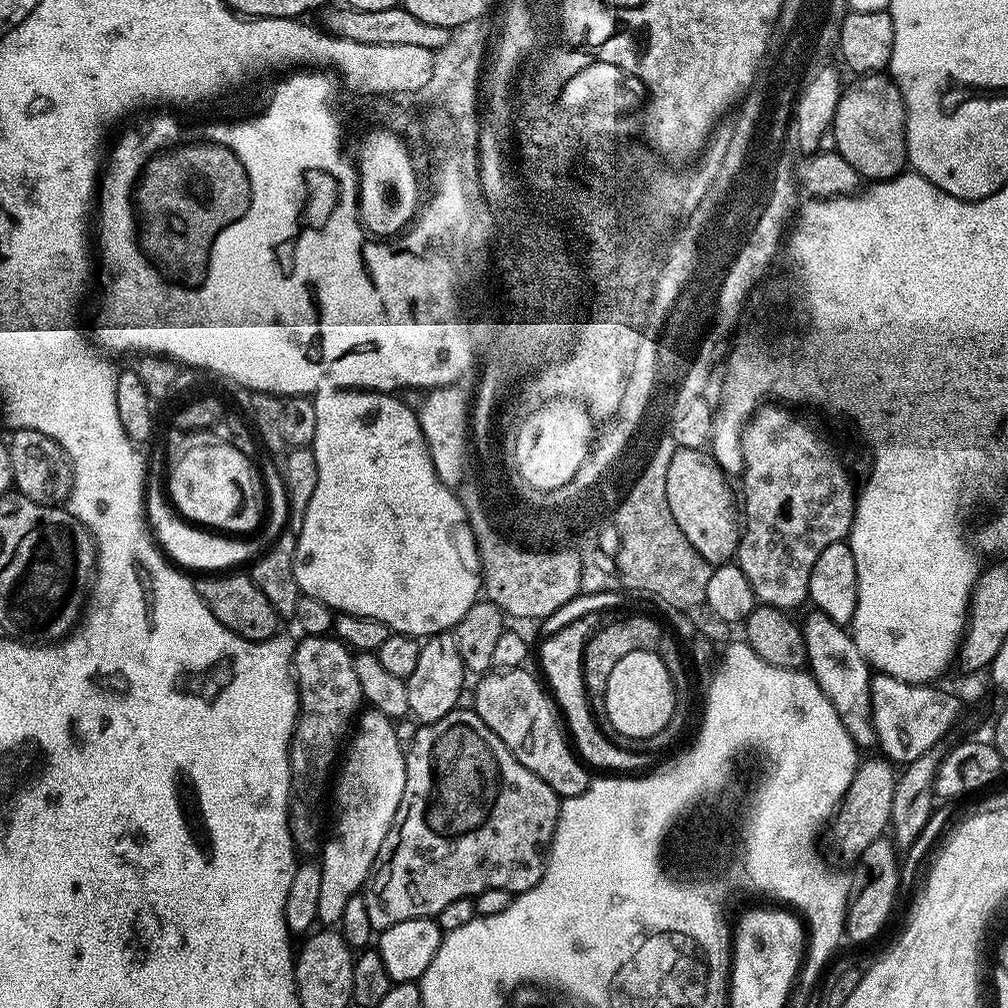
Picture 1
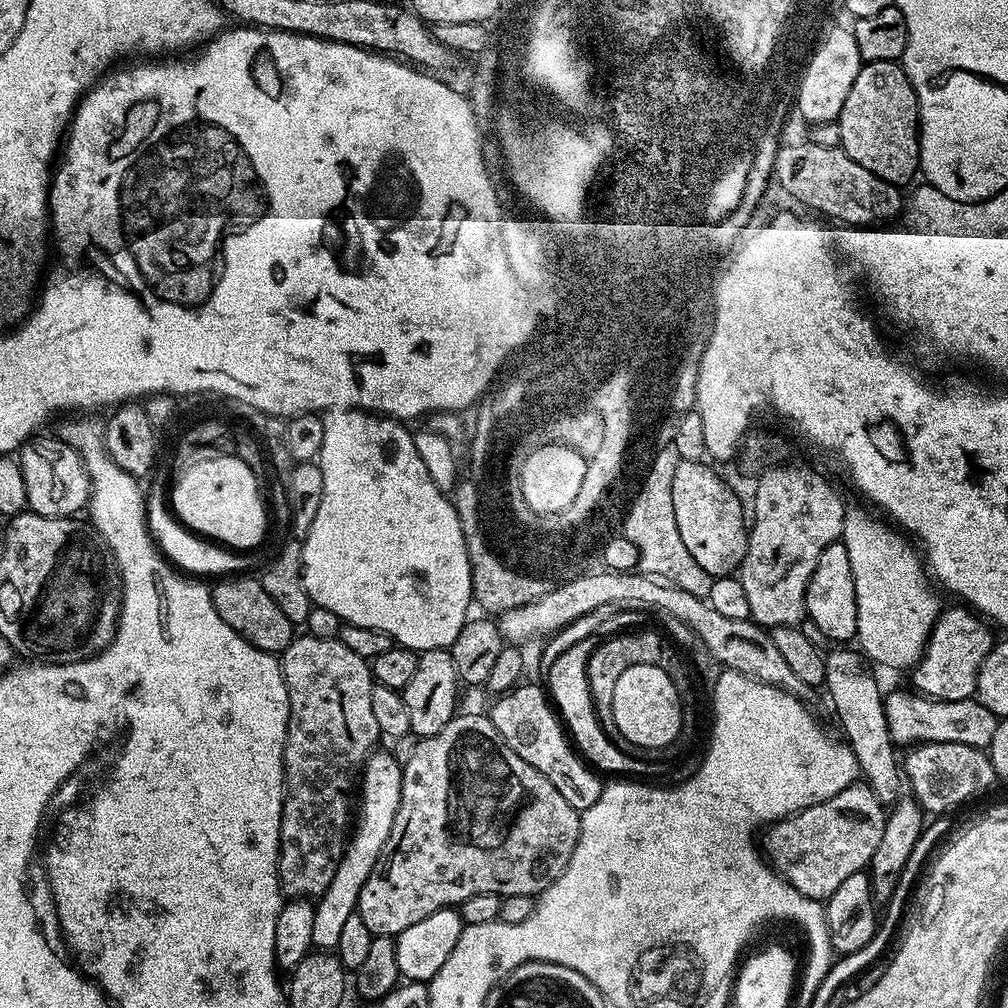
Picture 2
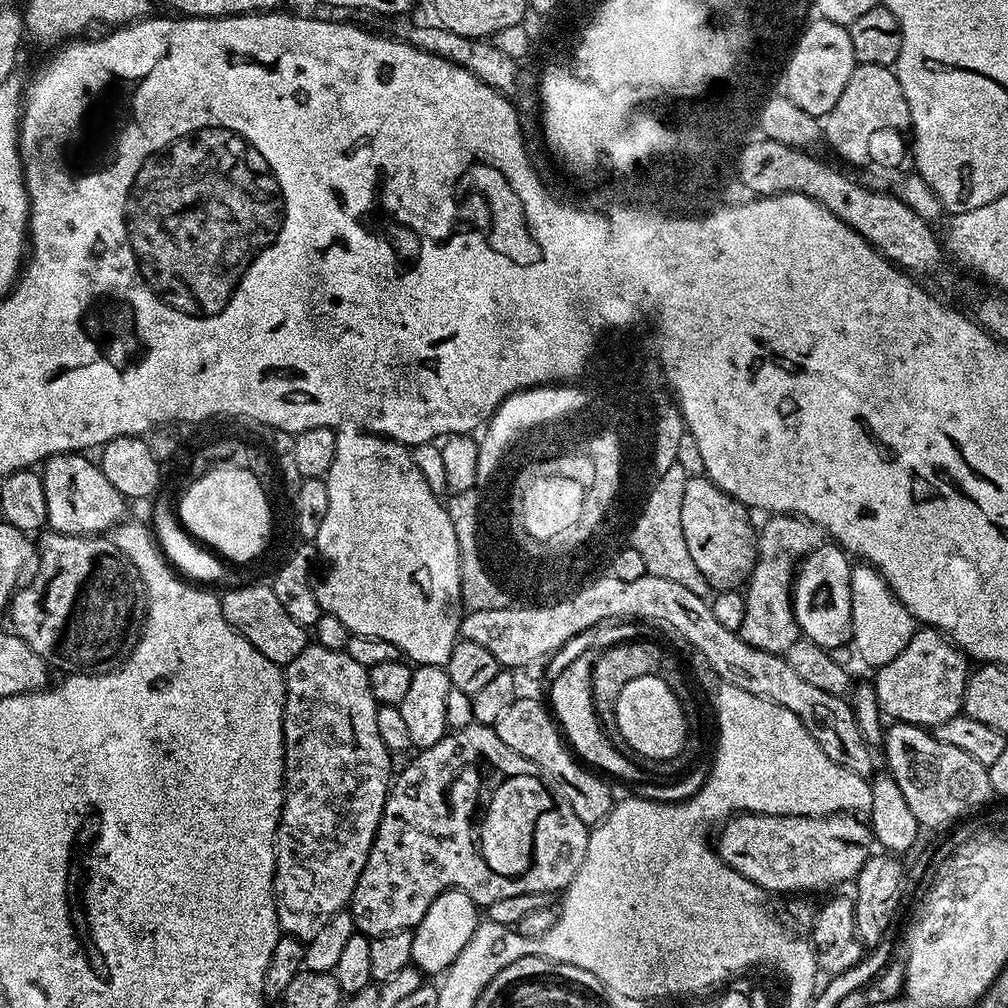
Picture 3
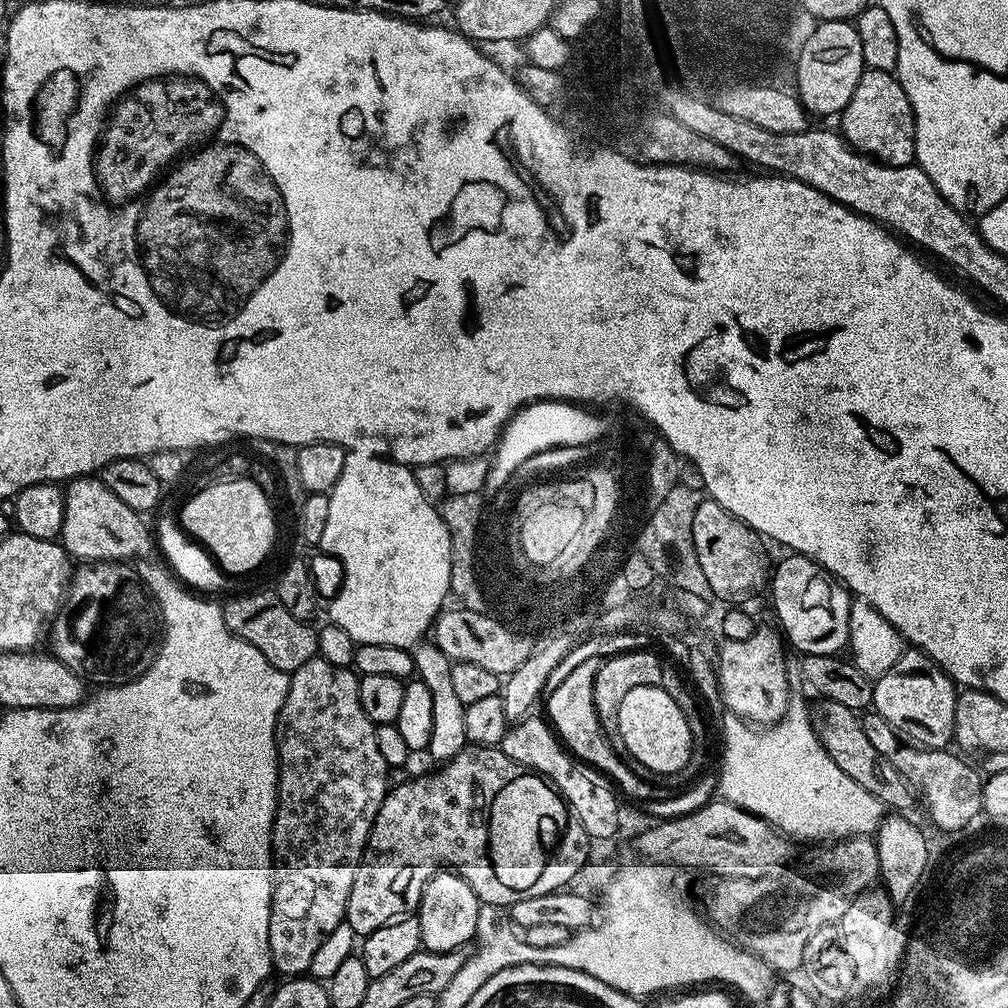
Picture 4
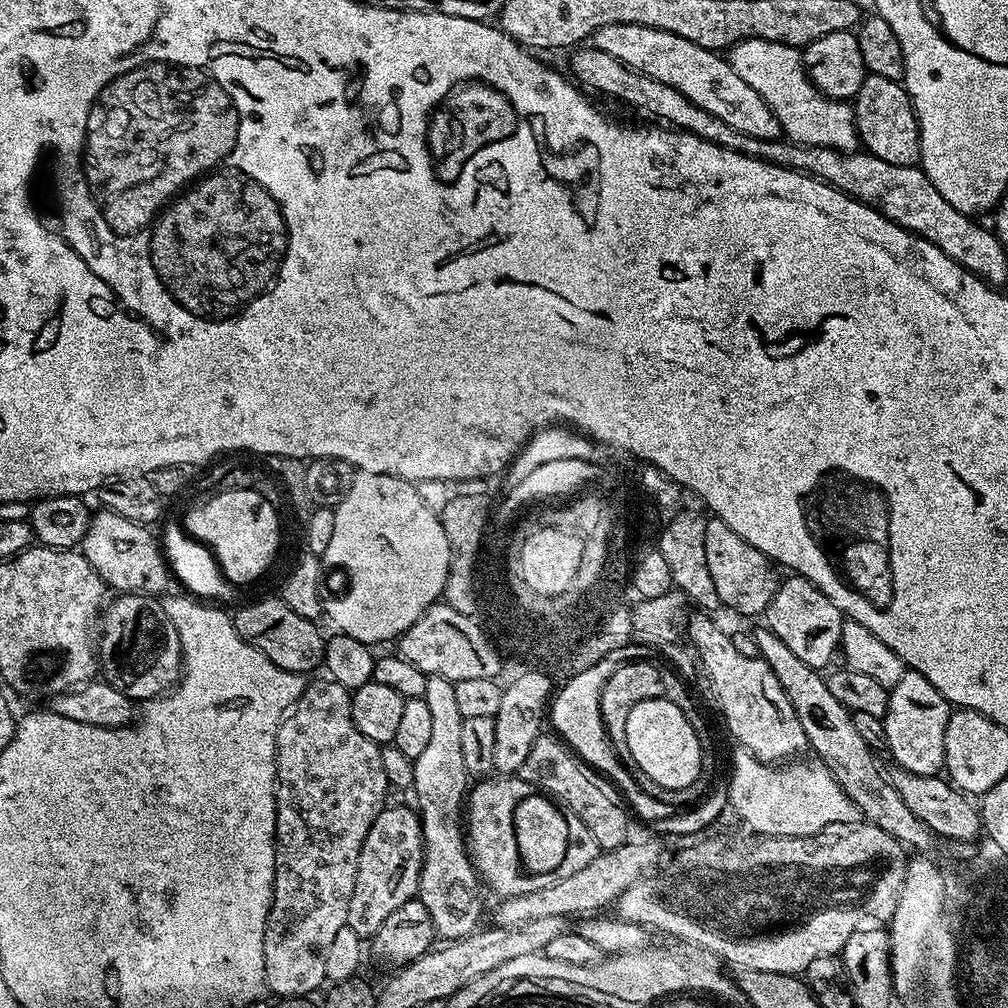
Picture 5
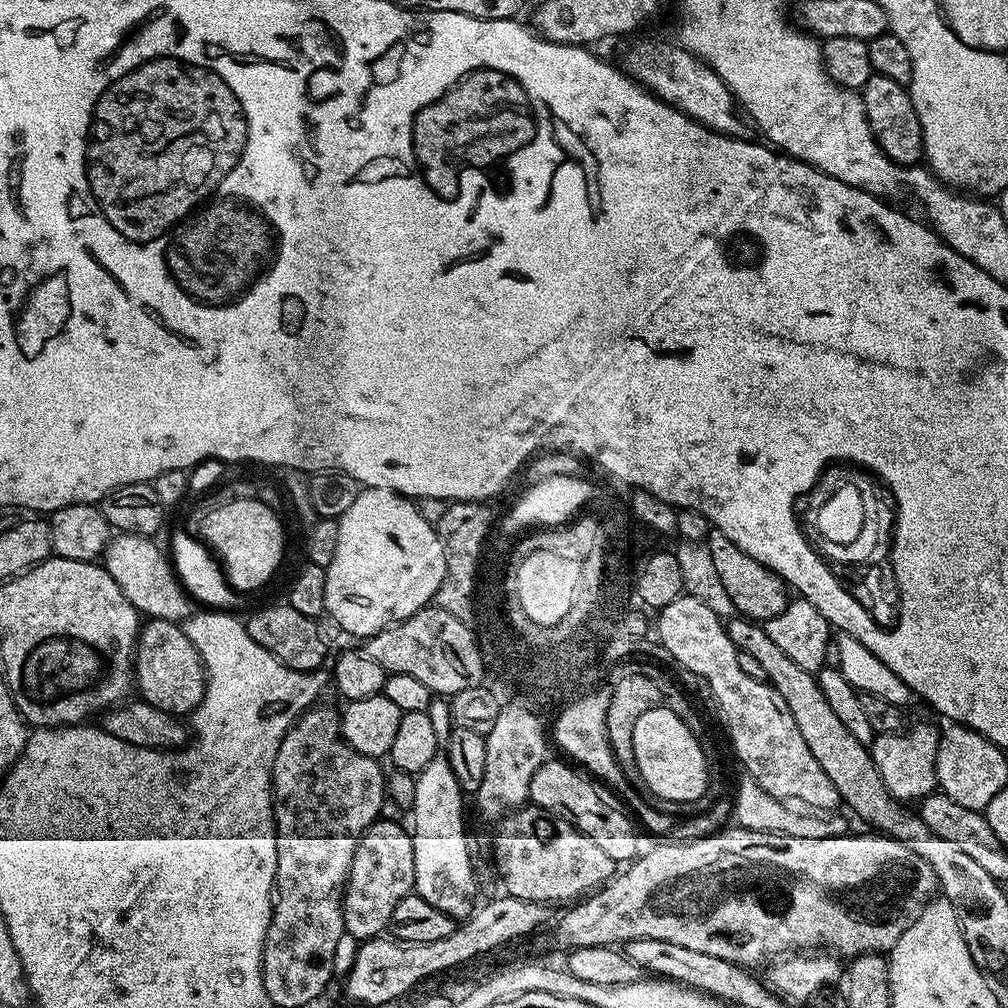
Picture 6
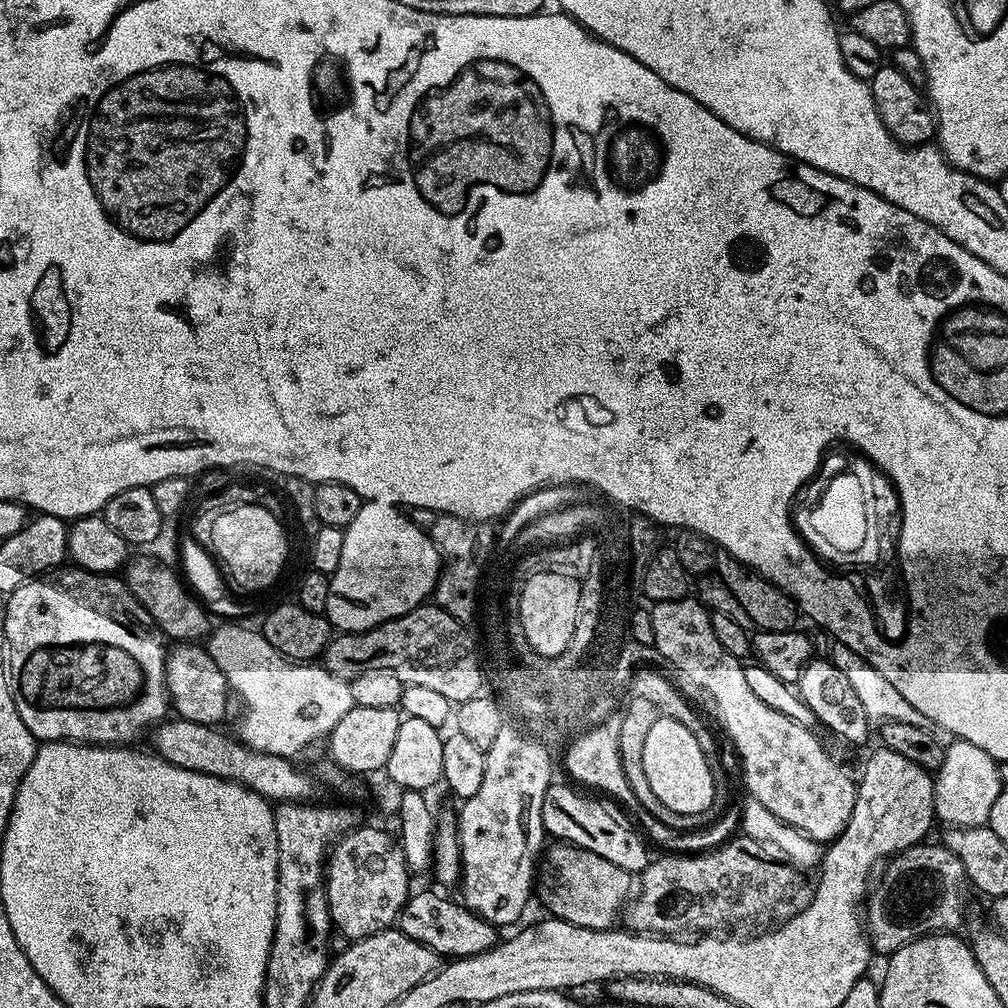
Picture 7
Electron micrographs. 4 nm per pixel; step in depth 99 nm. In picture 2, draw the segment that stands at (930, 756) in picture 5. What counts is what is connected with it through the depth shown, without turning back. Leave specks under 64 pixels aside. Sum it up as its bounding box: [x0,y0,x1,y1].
[911,607,994,700]

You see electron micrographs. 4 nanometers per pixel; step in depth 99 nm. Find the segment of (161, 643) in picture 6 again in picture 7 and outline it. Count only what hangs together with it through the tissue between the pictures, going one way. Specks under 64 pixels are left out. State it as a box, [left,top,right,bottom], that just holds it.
[164,642,230,725]

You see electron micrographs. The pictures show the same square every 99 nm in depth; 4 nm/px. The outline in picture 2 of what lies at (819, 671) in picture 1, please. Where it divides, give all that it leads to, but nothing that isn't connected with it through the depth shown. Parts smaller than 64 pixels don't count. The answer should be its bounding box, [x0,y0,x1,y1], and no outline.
[824,652,902,806]

